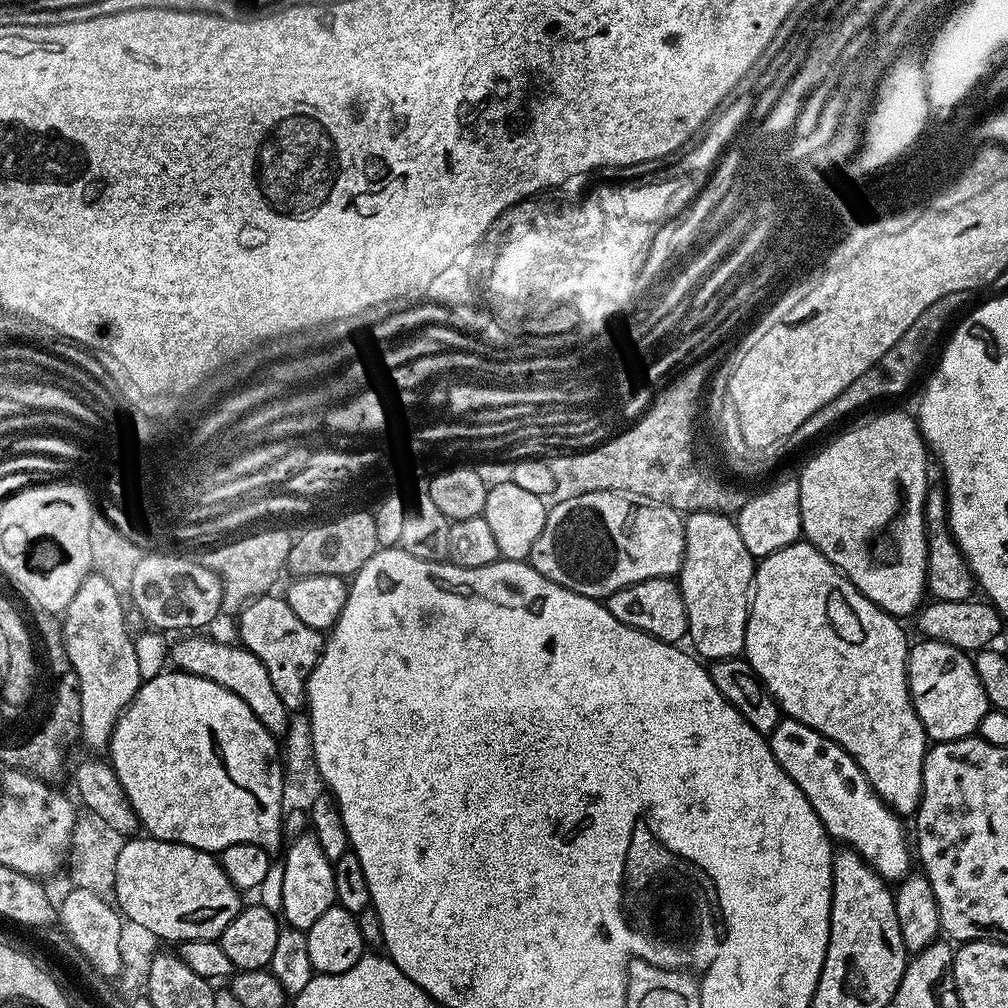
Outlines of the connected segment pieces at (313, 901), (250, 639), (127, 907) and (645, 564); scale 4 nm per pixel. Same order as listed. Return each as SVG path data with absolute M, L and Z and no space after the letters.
M300 834L293 840L296 841L287 845L288 853L282 861L282 916L291 927L307 930L336 904L333 861L326 858L315 835Z
M265 594L251 600L238 613L238 640L243 648L250 650L262 666L266 666L266 674L270 674L270 682L278 698L290 710L303 709L306 704L308 679L324 649L325 637L321 629L306 626L302 618L290 610L287 599L276 597L276 594Z
M128 838L117 852L117 878L115 907L125 921L138 922L146 926L160 942L176 940L219 941L222 930L234 922L242 907L241 889L230 882L226 870L213 853L203 852L185 844L175 844L169 840L155 838Z
M581 491L576 495L580 496L568 496L565 500L558 501L556 505L553 503L549 507L546 526L542 526L542 534L538 534L538 542L534 542L534 550L530 550L527 558L527 563L531 564L534 570L538 570L538 574L550 578L550 582L554 582L574 594L582 594L593 598L607 598L610 594L614 594L626 586L634 586L638 582L646 582L650 578L658 578L659 576L679 577L680 567L684 561L684 547L686 546L686 538L684 537L685 517L681 513L676 512L672 508L667 508L665 504L641 502L633 497L624 495L622 492Z

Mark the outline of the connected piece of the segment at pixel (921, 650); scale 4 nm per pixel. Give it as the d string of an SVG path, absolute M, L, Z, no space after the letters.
M920 638L908 649L908 693L929 741L961 740L979 729L990 705L973 657L946 642Z

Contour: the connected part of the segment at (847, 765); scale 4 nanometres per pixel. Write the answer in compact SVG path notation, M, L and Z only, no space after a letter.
M791 718L781 719L767 737L767 741L772 748L774 758L780 763L782 770L786 770L790 778L794 778L802 794L806 794L810 806L814 806L814 814L818 814L818 818L823 822L833 841L841 840L839 842L841 845L854 849L884 880L899 882L909 875L913 867L911 864L914 864L914 852L910 847L909 833L908 836L904 833L905 821L872 789L870 782L864 777L863 770L854 762L849 752L842 750L842 746L838 746L818 730Z

